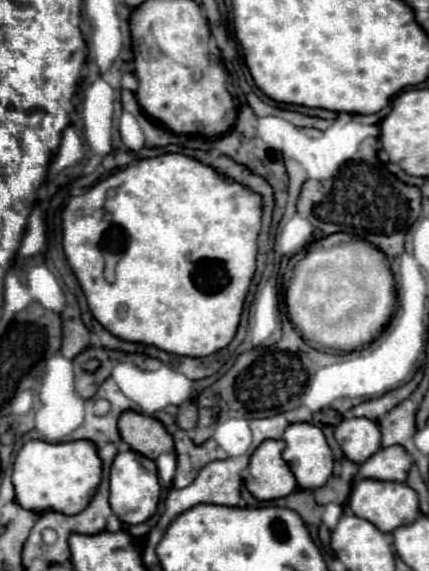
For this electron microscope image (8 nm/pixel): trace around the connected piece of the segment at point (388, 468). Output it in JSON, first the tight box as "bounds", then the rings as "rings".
{"bounds":[359,446,411,482],"rings":[[[389,446],[381,448],[369,460],[365,460],[359,466],[359,476],[381,482],[405,482],[409,466],[411,460],[407,452],[401,450],[401,446]]]}

